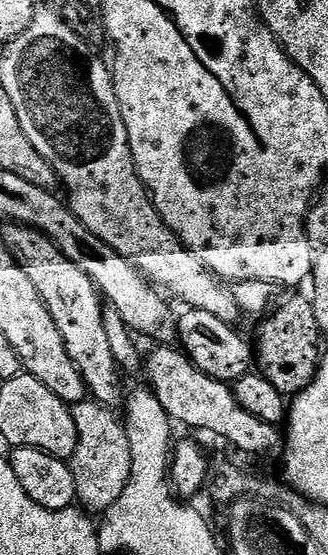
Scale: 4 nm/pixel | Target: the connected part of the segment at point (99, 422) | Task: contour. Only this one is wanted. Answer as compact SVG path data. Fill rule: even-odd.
M85 401L72 407L74 425L78 429L78 445L70 466L79 506L88 513L103 513L110 509L130 481L131 455L127 429L119 418L116 420L114 412L95 401Z

